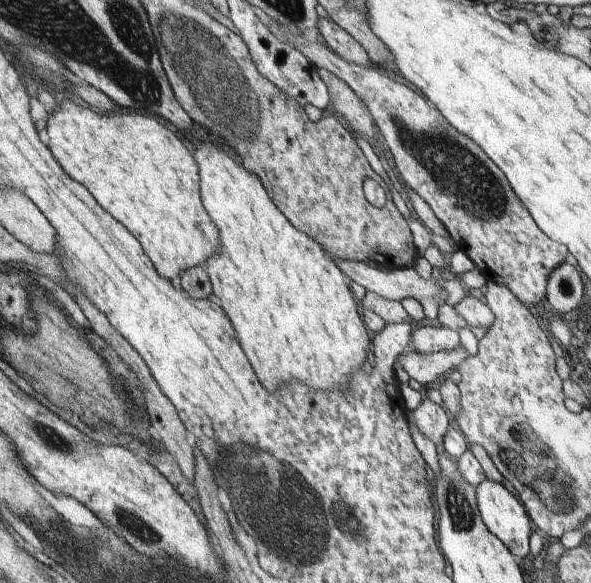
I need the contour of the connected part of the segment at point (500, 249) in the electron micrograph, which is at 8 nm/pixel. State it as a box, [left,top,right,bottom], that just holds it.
[262,16,568,307]

